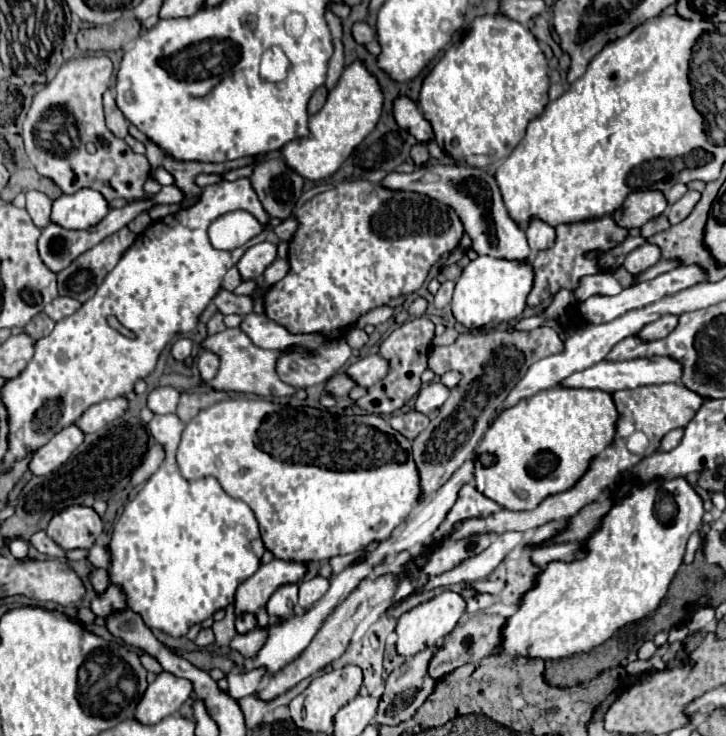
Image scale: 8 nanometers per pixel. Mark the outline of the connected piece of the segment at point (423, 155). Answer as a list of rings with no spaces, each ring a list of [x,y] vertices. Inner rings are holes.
[[[417,143],[417,145],[411,149],[411,157],[413,157],[415,165],[423,165],[423,163],[427,163],[427,159],[429,159],[429,151],[427,151],[427,147],[425,147],[423,143]]]

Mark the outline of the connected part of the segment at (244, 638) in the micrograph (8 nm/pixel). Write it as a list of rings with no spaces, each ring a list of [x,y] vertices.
[[[255,629],[255,631],[249,631],[245,635],[235,635],[229,643],[231,649],[239,651],[241,655],[245,657],[253,657],[255,651],[259,651],[259,647],[263,645],[263,639],[267,637],[267,631],[265,629]]]

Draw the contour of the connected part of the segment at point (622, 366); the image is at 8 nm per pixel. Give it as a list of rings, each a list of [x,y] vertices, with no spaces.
[[[639,357],[639,359],[629,359],[629,361],[603,361],[597,363],[585,371],[577,371],[569,375],[561,385],[565,387],[583,387],[583,389],[601,389],[607,393],[615,393],[621,389],[635,389],[641,385],[659,385],[659,383],[681,383],[683,377],[683,363],[671,357]]]

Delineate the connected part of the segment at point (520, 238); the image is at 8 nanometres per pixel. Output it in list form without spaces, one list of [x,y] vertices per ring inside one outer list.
[[[437,163],[431,167],[421,167],[413,173],[389,173],[381,181],[381,185],[389,191],[415,191],[453,207],[459,219],[463,219],[465,231],[473,239],[473,249],[479,255],[493,255],[503,259],[529,259],[531,249],[527,245],[527,237],[523,229],[505,211],[499,185],[495,177],[487,171],[467,165]]]

